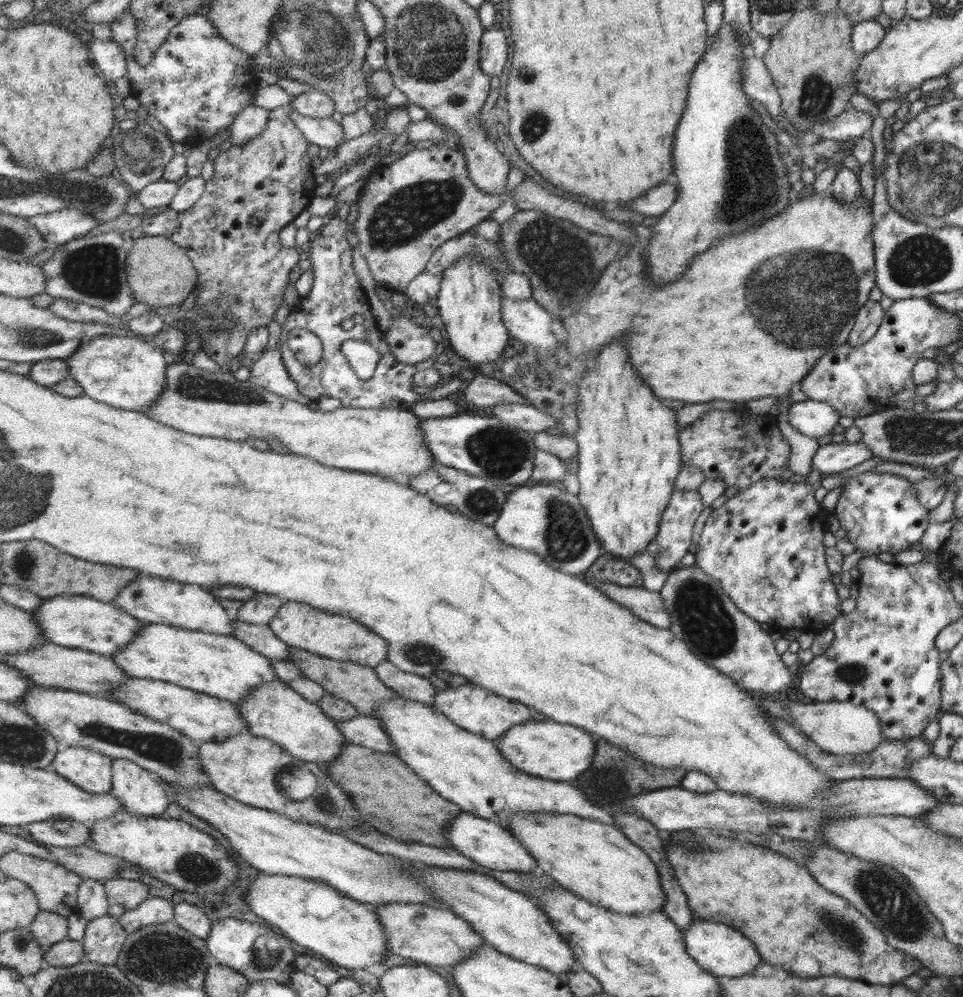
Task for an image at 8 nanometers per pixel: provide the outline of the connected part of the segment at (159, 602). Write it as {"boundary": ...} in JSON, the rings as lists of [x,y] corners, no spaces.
{"boundary":[[[141,574],[138,579],[129,583],[113,602],[131,616],[147,623],[167,624],[194,631],[234,636],[235,618],[227,613],[227,609],[218,601],[214,593],[198,584]]]}

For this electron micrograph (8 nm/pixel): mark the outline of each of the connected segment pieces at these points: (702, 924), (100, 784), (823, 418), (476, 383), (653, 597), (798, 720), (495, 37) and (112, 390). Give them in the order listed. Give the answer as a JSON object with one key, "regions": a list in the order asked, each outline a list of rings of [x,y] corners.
{"regions":[[[[698,918],[691,925],[691,928],[686,930],[684,936],[686,937],[686,947],[689,949],[690,955],[707,973],[713,974],[716,978],[719,976],[731,978],[745,976],[749,972],[753,972],[761,964],[759,962],[761,958],[757,954],[758,951],[755,950],[757,947],[753,946],[753,941],[728,925]]],[[[67,747],[58,752],[52,770],[79,788],[97,794],[110,793],[114,787],[114,758],[92,748]]],[[[809,399],[789,405],[786,416],[789,426],[814,439],[831,434],[831,428],[839,418],[828,404]]],[[[477,374],[464,389],[464,397],[469,404],[490,409],[496,404],[529,404],[526,397],[517,393],[512,386],[493,376]]],[[[593,581],[592,585],[605,592],[611,600],[618,601],[625,608],[631,609],[636,616],[657,625],[658,628],[670,629],[674,623],[674,618],[671,617],[671,612],[660,592],[643,587],[622,587],[603,581]]],[[[787,701],[784,710],[788,710],[800,732],[825,753],[843,756],[864,755],[884,740],[879,730],[879,719],[873,711],[861,705],[843,702]]],[[[487,30],[482,36],[480,68],[489,77],[498,77],[509,62],[509,46],[503,30]]],[[[134,334],[101,335],[91,339],[74,354],[67,358],[70,366],[70,376],[84,388],[85,395],[115,408],[147,412],[158,403],[163,391],[166,391],[166,372],[169,365],[165,362],[165,350],[155,344],[137,338]]]]}

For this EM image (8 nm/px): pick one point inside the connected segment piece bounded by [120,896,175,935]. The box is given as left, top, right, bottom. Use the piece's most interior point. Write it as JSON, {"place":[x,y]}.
{"place":[152,911]}

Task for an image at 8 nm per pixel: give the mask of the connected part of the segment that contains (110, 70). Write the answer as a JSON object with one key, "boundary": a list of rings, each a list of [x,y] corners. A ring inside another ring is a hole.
{"boundary":[[[92,38],[89,50],[92,60],[108,81],[115,81],[123,76],[128,76],[128,60],[125,49],[115,40],[101,42]]]}

